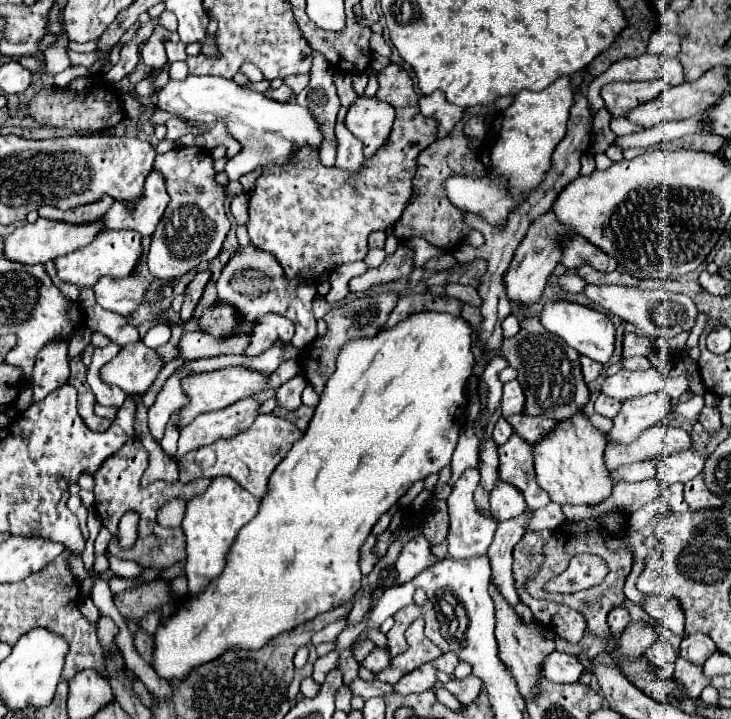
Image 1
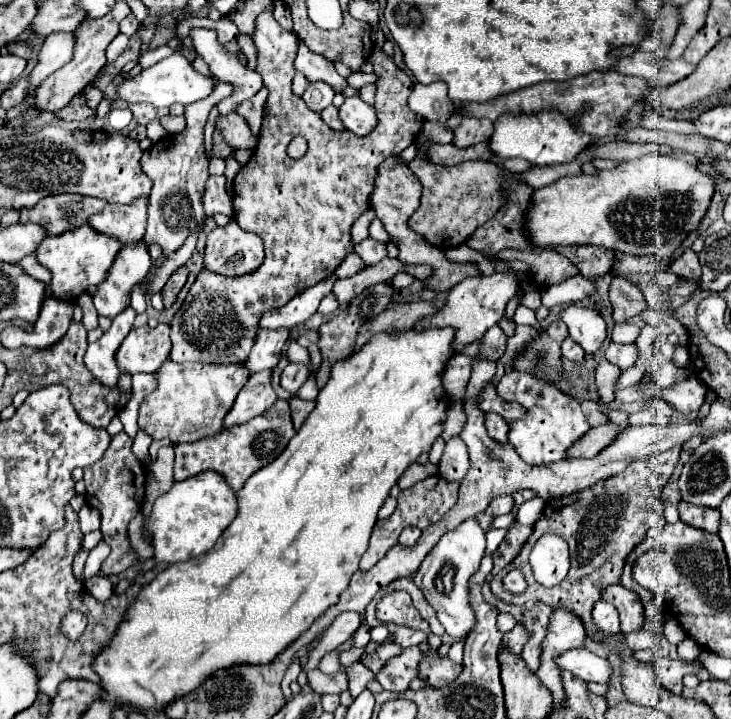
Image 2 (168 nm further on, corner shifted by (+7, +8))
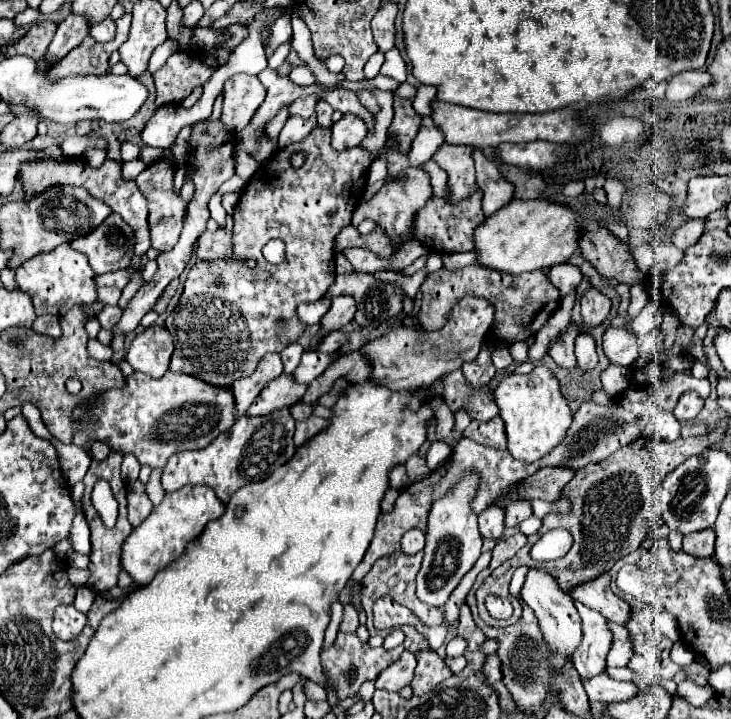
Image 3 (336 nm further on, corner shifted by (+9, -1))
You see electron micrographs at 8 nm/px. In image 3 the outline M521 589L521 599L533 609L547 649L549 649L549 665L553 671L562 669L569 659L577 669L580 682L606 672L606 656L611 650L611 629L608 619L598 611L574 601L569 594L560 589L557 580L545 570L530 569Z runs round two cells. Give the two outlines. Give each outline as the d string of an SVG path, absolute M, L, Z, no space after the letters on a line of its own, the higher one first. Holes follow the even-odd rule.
M530 569L526 577L523 589L521 589L521 599L533 609L537 617L545 645L549 649L549 657L546 659L551 669L557 671L562 669L569 659L572 659L573 653L581 644L582 622L575 608L574 599L560 589L557 580L552 575L545 570Z
M574 601L574 604L582 622L583 636L573 653L572 663L582 683L606 672L606 656L611 650L613 635L606 617L581 602Z

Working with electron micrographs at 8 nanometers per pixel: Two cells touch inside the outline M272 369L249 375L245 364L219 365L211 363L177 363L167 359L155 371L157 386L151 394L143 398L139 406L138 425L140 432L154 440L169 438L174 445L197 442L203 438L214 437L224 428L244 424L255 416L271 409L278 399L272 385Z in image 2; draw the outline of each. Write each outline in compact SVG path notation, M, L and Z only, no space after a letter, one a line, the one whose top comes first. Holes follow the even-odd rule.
M170 359L154 374L157 386L139 406L139 429L153 441L169 438L174 445L220 434L226 414L250 377L245 364L177 363Z
M272 369L250 375L241 392L235 399L234 406L226 414L224 428L244 424L255 416L260 416L271 409L278 399L272 385Z

